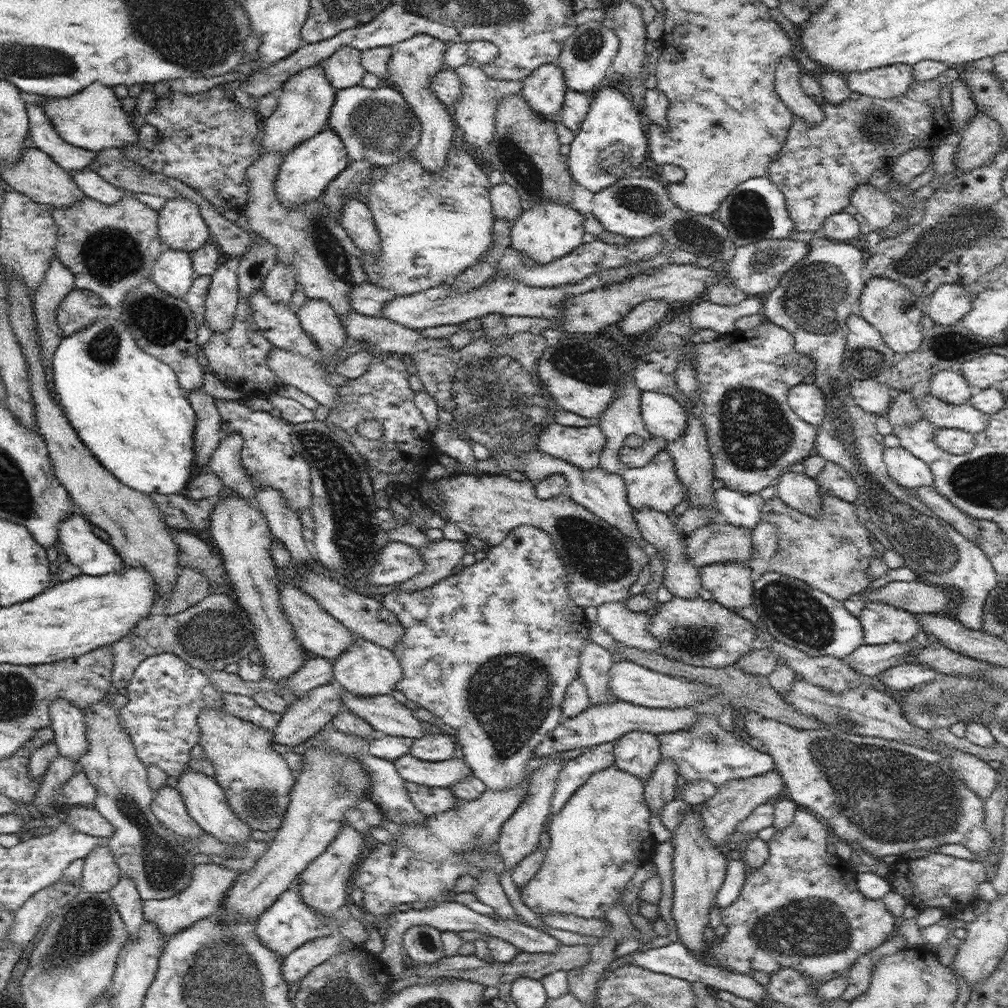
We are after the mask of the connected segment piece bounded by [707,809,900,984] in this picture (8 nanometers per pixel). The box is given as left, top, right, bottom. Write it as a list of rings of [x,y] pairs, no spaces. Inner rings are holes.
[[[798,809],[790,826],[783,828],[767,841],[768,860],[761,867],[751,867],[738,898],[721,911],[728,932],[720,936],[718,944],[709,944],[721,968],[744,975],[752,970],[772,974],[783,968],[793,968],[812,982],[824,984],[837,976],[849,974],[862,956],[880,947],[898,928],[899,919],[886,908],[882,899],[866,898],[858,888],[857,873],[847,861],[826,851],[830,833],[828,826],[816,816]]]

